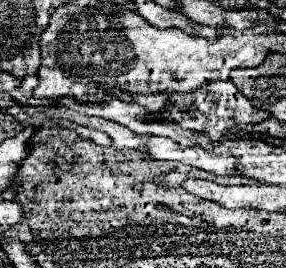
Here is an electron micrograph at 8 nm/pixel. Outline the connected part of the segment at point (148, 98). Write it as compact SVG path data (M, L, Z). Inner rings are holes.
M159 92L159 94L135 94L133 102L139 102L141 106L145 106L149 112L161 112L167 108L167 94Z

